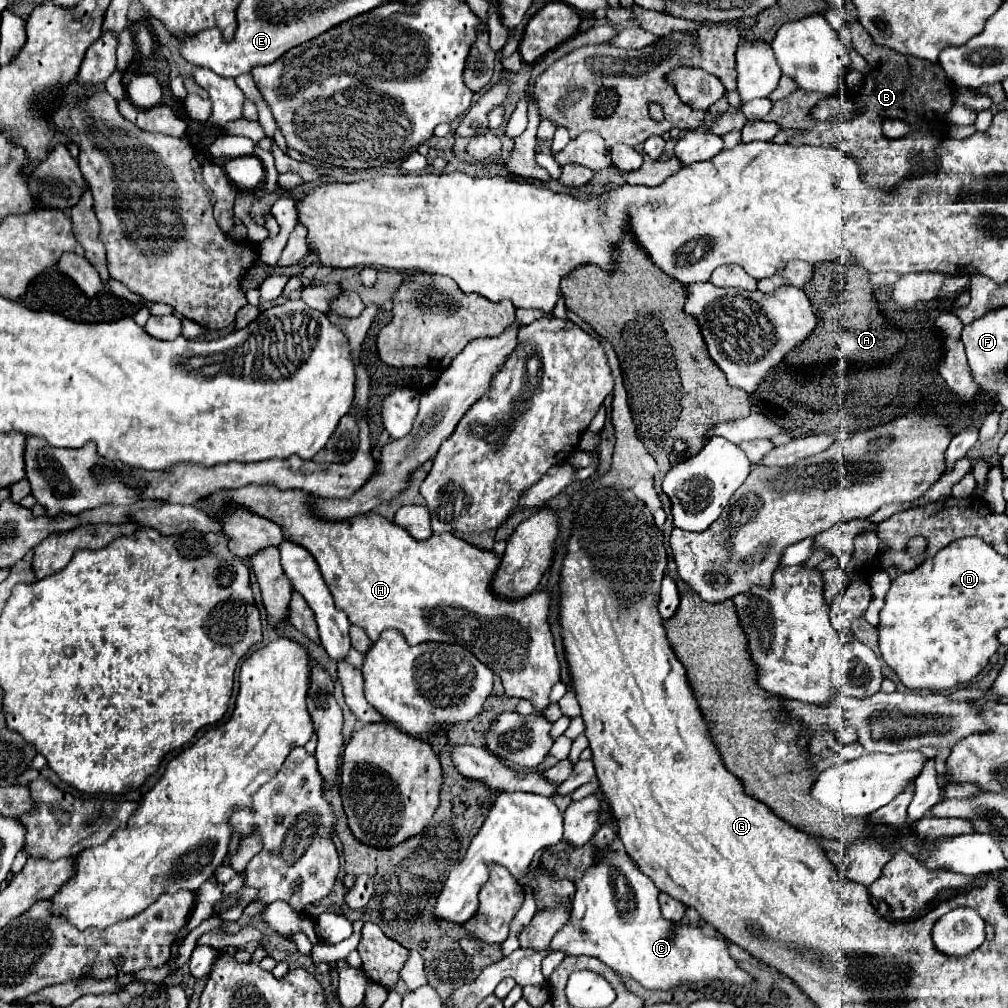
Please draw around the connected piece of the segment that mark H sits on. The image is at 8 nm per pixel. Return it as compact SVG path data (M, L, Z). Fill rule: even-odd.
M244 486L238 490L220 490L208 496L206 502L234 502L248 510L262 514L276 522L286 540L298 542L316 558L324 582L328 584L338 610L344 610L354 626L366 630L370 646L378 640L382 630L394 628L404 634L410 646L420 642L448 642L470 650L482 664L502 678L508 696L528 698L536 710L542 712L550 700L550 688L560 680L560 660L550 632L550 590L542 588L524 598L502 598L492 590L494 574L502 562L502 556L494 550L478 548L454 534L432 534L428 540L412 538L404 528L388 522L378 514L362 514L348 518L346 522L326 522L316 518L308 508L308 496L300 490L276 490L274 486Z

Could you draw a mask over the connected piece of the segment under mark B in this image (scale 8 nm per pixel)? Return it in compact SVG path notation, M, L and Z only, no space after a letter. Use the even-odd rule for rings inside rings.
M852 22L850 32L852 32L854 50L858 54L862 54L872 66L872 72L864 78L862 86L854 90L858 96L866 96L866 98L862 98L862 102L866 102L862 106L864 112L860 112L856 116L858 122L856 122L856 118L852 118L852 120L836 118L830 122L814 122L812 118L808 118L808 112L824 96L806 94L806 92L802 94L802 90L796 90L788 98L774 102L772 112L764 120L778 122L782 126L782 130L786 130L786 128L806 130L804 136L792 138L790 142L792 144L812 144L812 146L836 146L842 154L854 156L858 160L858 164L864 172L864 180L868 184L874 184L880 188L892 188L902 178L906 178L908 174L914 172L912 164L910 164L912 156L922 154L924 160L928 160L926 166L934 168L934 160L936 160L934 146L940 140L940 134L944 128L942 128L942 124L926 124L926 122L940 120L952 108L954 86L940 64L922 62L920 58L912 58L912 56L902 56L894 50L874 44L874 40L862 28L860 22ZM886 118L900 118L900 120L916 122L916 126L920 126L920 130L914 134L908 134L904 138L890 140L880 130L880 122Z

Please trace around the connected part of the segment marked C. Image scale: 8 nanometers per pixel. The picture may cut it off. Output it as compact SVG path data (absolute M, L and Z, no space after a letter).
M620 840L612 844L612 850L612 856L604 856L576 880L572 920L554 936L550 950L598 958L620 976L628 976L648 990L676 990L706 980L722 980L740 986L756 982L756 978L730 956L728 940L706 936L702 926L676 926L662 918L654 882L628 858Z

